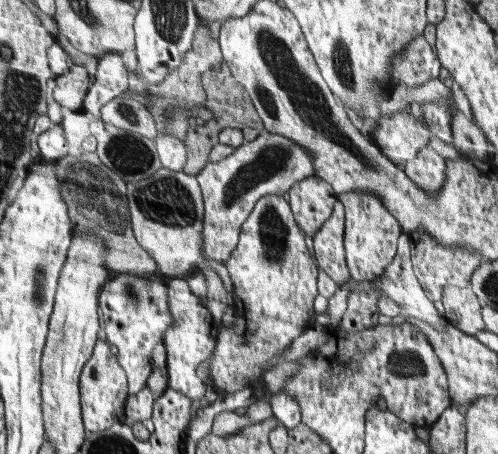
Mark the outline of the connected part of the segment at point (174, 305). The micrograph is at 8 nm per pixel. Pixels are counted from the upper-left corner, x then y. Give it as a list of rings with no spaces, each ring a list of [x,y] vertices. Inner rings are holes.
[[[167,278],[167,288],[171,300],[170,312],[174,317],[174,324],[163,337],[163,345],[166,347],[168,386],[167,389],[176,390],[192,400],[201,399],[202,380],[192,380],[194,370],[202,360],[211,356],[218,344],[219,328],[215,320],[212,320],[210,312],[200,304],[200,298],[194,296],[186,279]]]

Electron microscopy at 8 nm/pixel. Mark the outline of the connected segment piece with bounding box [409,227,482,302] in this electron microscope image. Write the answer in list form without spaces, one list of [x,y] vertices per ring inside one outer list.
[[[426,229],[412,231],[410,233],[410,260],[414,268],[414,274],[422,286],[422,290],[426,292],[426,296],[432,302],[438,302],[442,298],[443,289],[445,287],[466,288],[470,285],[470,278],[474,271],[481,265],[482,253],[476,249],[468,249],[468,247],[450,247],[450,245],[442,245],[438,239],[434,239]]]

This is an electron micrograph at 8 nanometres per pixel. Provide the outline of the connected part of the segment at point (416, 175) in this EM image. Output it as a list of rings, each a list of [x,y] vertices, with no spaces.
[[[422,147],[412,160],[403,165],[407,176],[428,194],[438,194],[446,180],[446,160],[433,148]]]

